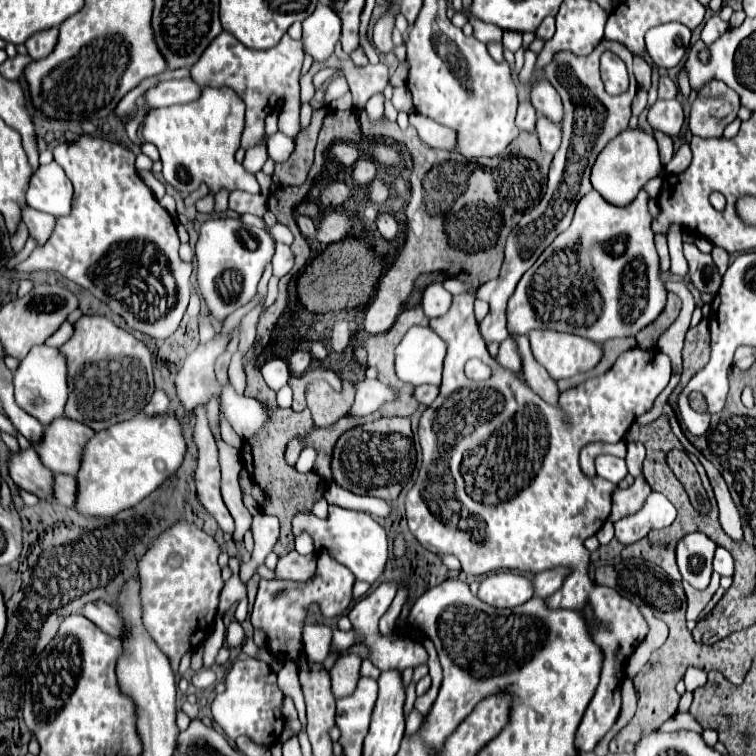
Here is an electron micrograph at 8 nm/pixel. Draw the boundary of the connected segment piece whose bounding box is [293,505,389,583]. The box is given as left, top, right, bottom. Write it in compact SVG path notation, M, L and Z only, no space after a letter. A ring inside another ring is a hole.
M335 505L329 507L327 519L317 519L313 513L301 513L301 515L295 515L295 519L293 519L293 533L299 535L301 531L311 533L315 545L319 549L329 551L329 555L333 559L337 559L339 563L349 567L353 571L355 579L359 579L359 581L373 583L385 569L387 555L389 555L389 543L385 537L385 529L367 513L341 509Z

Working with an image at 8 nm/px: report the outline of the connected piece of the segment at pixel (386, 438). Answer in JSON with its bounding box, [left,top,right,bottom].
[333,417,417,501]

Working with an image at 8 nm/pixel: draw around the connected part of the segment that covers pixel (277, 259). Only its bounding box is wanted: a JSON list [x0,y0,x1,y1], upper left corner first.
[273,243,295,279]

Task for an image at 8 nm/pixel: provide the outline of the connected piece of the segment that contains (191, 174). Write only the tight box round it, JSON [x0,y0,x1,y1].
[143,87,261,195]

